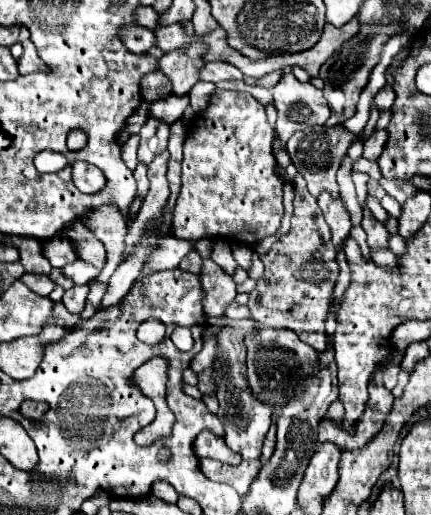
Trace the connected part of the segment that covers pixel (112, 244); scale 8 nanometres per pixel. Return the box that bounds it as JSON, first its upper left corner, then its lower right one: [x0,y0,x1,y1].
[85,208,127,282]

